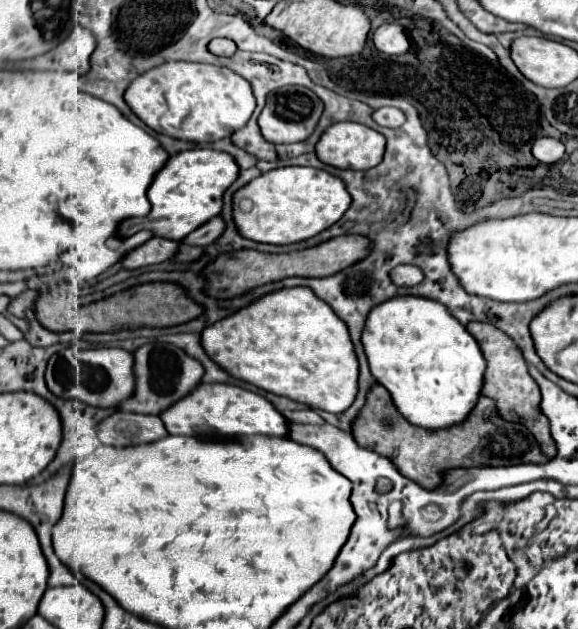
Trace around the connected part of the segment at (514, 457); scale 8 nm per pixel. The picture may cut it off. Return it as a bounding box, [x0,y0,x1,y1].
[353,384,549,488]

